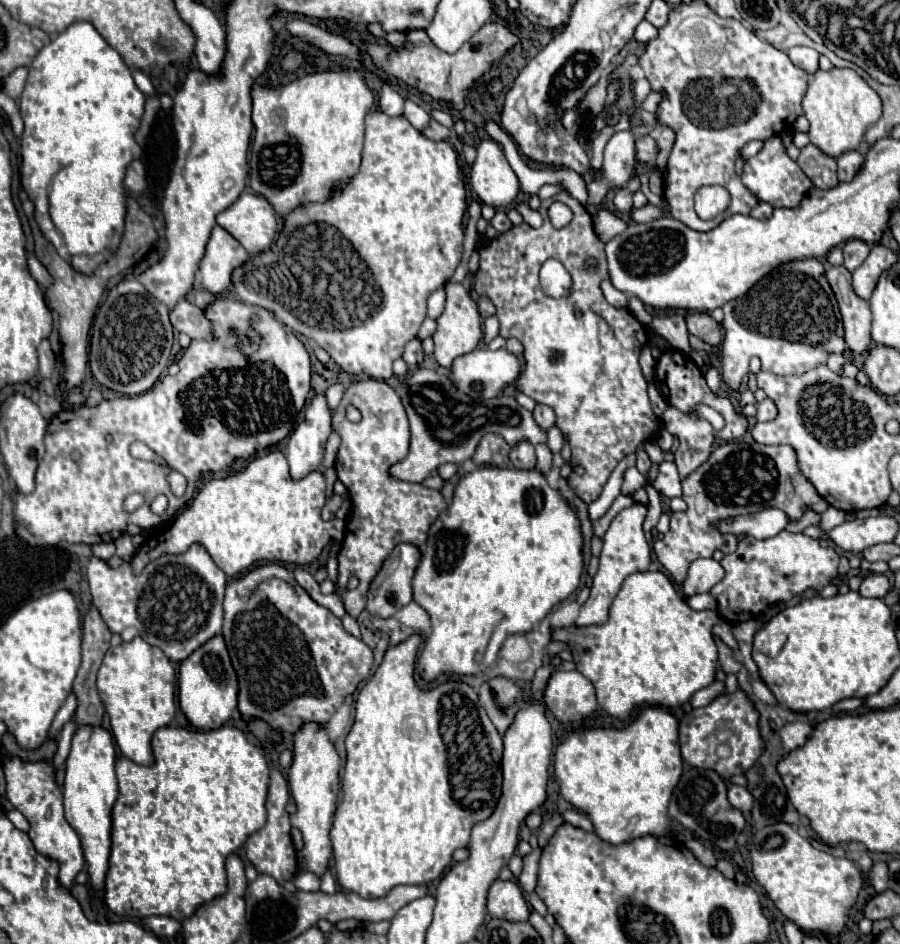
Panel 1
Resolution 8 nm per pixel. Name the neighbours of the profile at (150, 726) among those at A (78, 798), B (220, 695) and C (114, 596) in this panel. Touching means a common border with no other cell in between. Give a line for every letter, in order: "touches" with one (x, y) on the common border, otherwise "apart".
A: touches (114, 743)
B: touches (176, 688)
C: touches (152, 645)

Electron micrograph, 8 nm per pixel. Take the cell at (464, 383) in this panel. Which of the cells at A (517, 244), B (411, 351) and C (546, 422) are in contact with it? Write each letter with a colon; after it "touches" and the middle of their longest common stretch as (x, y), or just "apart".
A: touches (520, 372)
B: apart
C: apart

